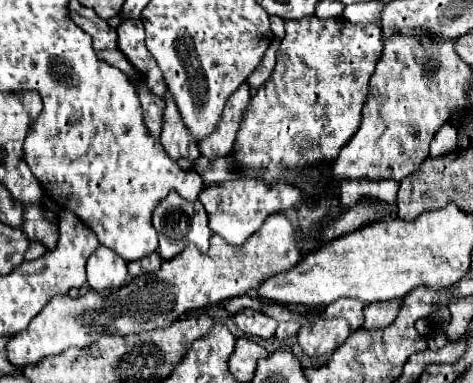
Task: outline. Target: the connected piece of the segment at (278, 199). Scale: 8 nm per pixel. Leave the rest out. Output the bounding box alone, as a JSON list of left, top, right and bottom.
[199,177,305,245]

